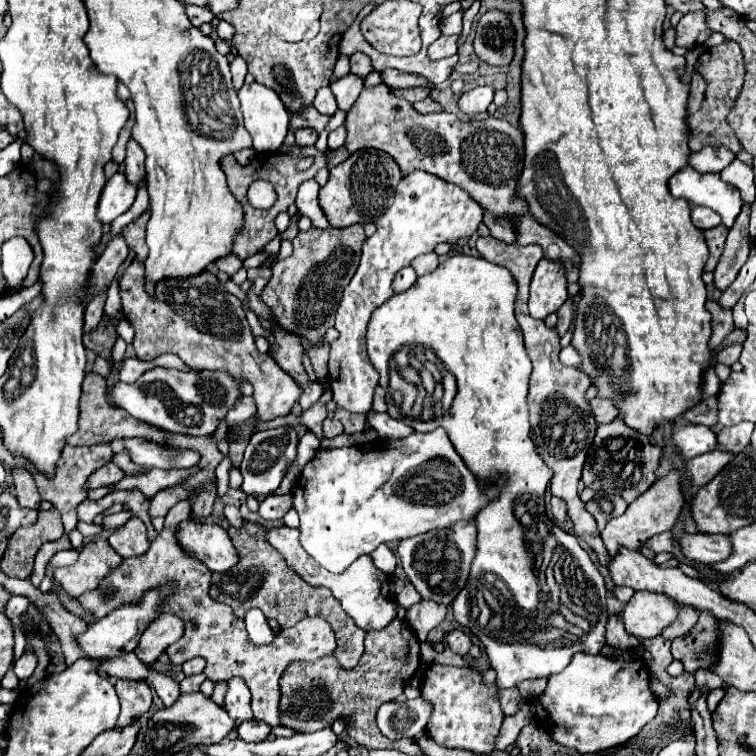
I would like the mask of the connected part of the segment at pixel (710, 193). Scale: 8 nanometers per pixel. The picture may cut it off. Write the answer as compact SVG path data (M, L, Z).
M686 166L668 180L668 190L674 198L684 198L694 206L708 206L716 210L728 230L742 210L740 192L722 182L720 174L700 174Z

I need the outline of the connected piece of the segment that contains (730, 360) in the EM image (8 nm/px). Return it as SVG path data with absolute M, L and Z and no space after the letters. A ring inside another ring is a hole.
M734 344L734 346L730 346L730 348L724 348L724 350L718 354L718 362L726 364L726 366L732 366L734 362L738 362L740 352L742 352L742 344Z

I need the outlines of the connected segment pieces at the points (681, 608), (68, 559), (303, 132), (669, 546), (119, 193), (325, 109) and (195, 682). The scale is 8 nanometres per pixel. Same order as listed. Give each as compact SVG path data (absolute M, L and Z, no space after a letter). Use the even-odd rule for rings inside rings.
M678 602L678 618L670 624L670 626L666 626L664 628L664 632L662 632L662 636L666 638L666 640L674 640L674 638L678 638L678 636L686 636L690 630L692 630L692 626L696 624L696 620L698 620L698 610L694 608L694 606L686 606L686 604L682 604L682 602Z
M60 550L60 552L58 552L58 554L54 554L54 556L52 556L52 560L48 562L46 576L50 576L50 578L52 578L52 570L54 570L56 566L68 566L68 564L76 562L76 558L78 558L78 550Z
M300 128L294 134L296 134L296 144L298 146L312 146L318 140L318 134L316 134L314 128Z
M664 532L664 534L652 536L644 546L646 546L650 552L658 554L660 552L671 552L673 548L676 548L676 542L674 542L672 532Z
M116 172L104 186L98 202L98 218L108 224L124 214L136 198L136 186L126 180L126 174Z
M328 86L320 88L316 92L316 98L314 98L314 108L320 110L320 114L326 114L326 116L332 116L338 108L336 108L336 98L332 94L332 90Z
M196 674L196 676L188 676L180 682L180 690L182 692L198 692L200 690L200 684L204 682L204 674Z

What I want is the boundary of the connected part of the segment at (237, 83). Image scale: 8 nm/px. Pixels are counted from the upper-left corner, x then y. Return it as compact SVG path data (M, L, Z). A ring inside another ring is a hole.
M236 56L232 62L230 62L230 74L232 74L232 84L234 84L234 88L236 90L240 90L242 88L242 84L244 84L244 76L246 76L246 62L240 58L240 56Z

